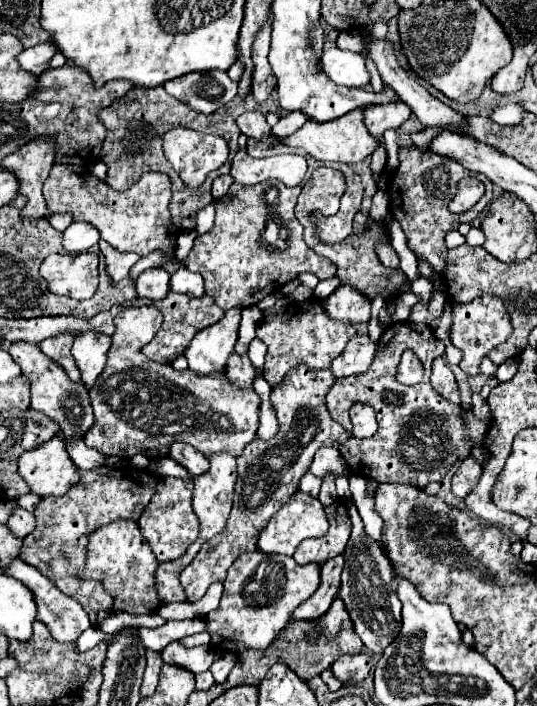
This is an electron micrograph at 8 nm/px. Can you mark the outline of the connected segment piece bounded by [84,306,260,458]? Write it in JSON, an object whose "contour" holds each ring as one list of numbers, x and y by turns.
{"contour":[[126,308,114,320,116,332,110,336,112,346,108,352,108,362,104,374,98,376,94,388,90,390,90,404,94,410,94,426,86,432,84,442,88,448,98,450,104,456,120,456,130,458,142,452,148,458,166,456,172,442,188,442,196,450,210,456,212,452,228,452,232,456,240,456,244,446,256,438,258,430,258,394,250,390,230,388,226,384,224,372,216,372,214,376,194,376,190,370,176,372,168,364,158,364,148,360,142,354,142,346,148,344,162,324,162,314,156,308]]}

